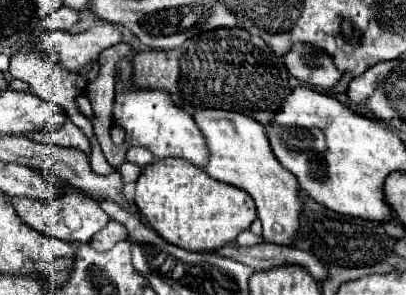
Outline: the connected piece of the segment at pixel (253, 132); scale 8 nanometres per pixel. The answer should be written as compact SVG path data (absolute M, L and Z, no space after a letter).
M201 109L193 115L193 119L203 131L211 153L205 173L217 181L239 187L253 197L257 215L263 223L265 241L277 245L293 245L303 213L303 199L299 195L301 189L297 179L287 169L283 169L283 165L279 165L271 153L263 125L243 113L223 109Z

